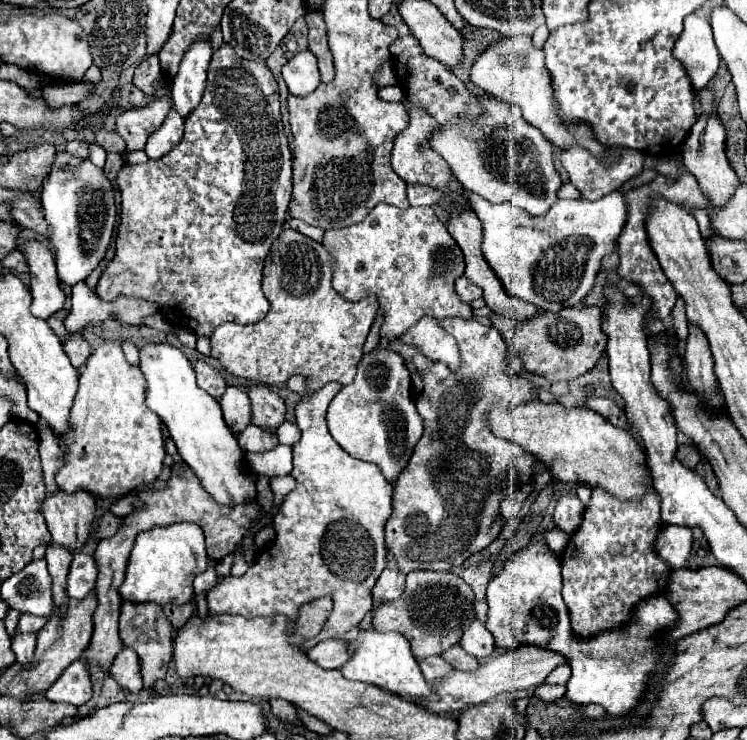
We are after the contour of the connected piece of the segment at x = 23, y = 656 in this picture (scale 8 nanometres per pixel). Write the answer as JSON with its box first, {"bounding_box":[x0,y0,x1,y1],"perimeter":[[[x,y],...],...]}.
{"bounding_box":[11,632,37,666],"perimeter":[[[17,632],[17,636],[13,636],[11,648],[13,648],[19,664],[27,666],[27,664],[33,662],[35,642],[37,642],[37,634],[21,634],[21,632]]]}

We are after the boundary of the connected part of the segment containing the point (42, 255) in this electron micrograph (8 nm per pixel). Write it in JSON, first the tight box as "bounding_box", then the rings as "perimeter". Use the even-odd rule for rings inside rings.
{"bounding_box":[23,240,65,320],"perimeter":[[[37,240],[25,242],[23,248],[31,274],[31,294],[33,294],[31,314],[49,320],[51,316],[61,312],[65,304],[65,292],[59,286],[51,250],[47,250],[47,246]]]}

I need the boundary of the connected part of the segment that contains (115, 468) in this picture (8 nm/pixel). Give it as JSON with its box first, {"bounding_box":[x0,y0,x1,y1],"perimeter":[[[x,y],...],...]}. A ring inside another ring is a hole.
{"bounding_box":[55,340,165,498],"perimeter":[[[103,340],[81,368],[69,430],[59,438],[65,464],[57,470],[55,482],[63,492],[85,490],[95,498],[117,498],[157,480],[163,470],[165,442],[161,418],[147,408],[145,394],[145,378],[125,360],[121,344]]]}

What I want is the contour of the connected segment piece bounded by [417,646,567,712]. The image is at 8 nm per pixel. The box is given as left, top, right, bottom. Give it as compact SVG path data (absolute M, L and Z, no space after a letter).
M521 646L517 650L503 652L501 656L489 660L487 664L479 666L473 674L455 670L443 682L433 682L433 690L439 694L439 702L431 704L427 700L417 700L417 704L429 708L431 712L439 712L439 708L447 710L447 702L451 704L451 702L463 700L463 702L467 702L467 706L489 702L503 690L511 692L511 690L521 690L521 688L529 688L529 686L541 686L545 682L545 678L551 674L551 670L555 670L561 664L567 664L567 660L559 652L553 652L549 648L539 648L539 646Z

